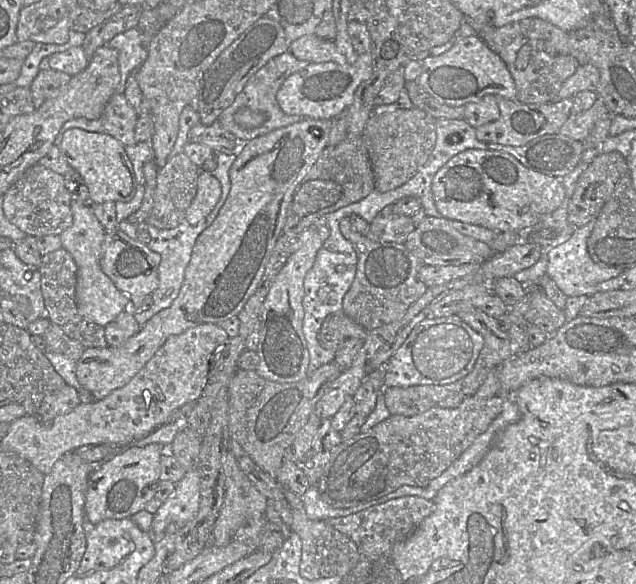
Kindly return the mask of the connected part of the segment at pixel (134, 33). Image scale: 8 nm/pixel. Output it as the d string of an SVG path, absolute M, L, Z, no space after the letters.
M137 28L116 35L106 45L118 52L120 82L116 88L116 93L123 94L126 86L125 80L135 68L140 67L145 62L148 48L144 48L141 31Z

